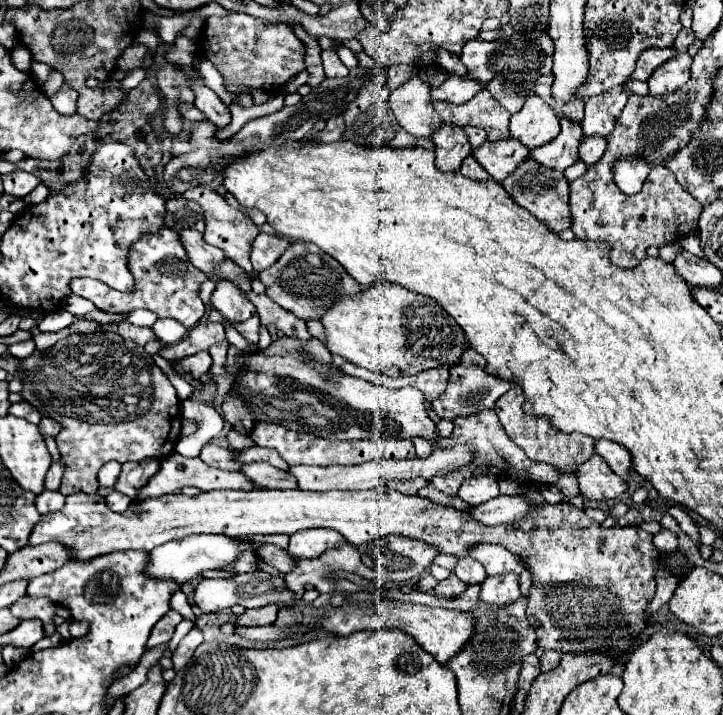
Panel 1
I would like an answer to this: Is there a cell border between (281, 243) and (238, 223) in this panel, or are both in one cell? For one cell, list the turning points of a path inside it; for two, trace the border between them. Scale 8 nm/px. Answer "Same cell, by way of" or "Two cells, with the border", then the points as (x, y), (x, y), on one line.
Two cells, with the border (255, 274), (255, 270), (253, 269), (252, 263), (250, 262), (250, 252), (252, 242), (256, 239), (256, 236), (258, 236), (260, 232)

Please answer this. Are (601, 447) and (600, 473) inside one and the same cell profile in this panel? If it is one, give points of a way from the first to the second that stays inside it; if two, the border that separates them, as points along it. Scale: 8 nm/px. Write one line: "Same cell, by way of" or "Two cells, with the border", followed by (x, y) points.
Two cells, with the border (594, 455), (604, 459), (605, 463), (608, 463), (608, 466), (620, 478), (627, 481)

